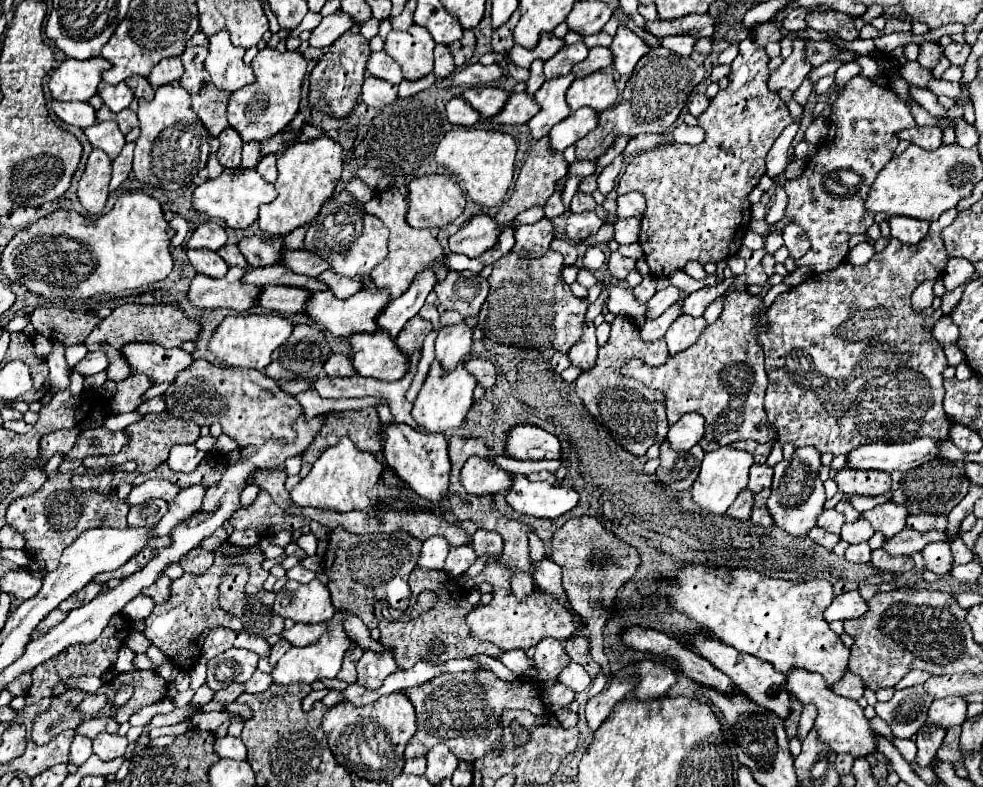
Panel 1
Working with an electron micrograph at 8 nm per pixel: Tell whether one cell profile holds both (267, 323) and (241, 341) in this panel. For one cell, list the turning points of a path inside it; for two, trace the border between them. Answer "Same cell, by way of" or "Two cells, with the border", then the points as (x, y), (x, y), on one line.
Same cell, by way of (254, 335)

